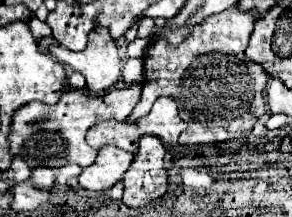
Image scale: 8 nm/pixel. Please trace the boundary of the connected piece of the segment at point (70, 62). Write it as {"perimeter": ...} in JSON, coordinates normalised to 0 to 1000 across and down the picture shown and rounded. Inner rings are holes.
{"perimeter":[[[339,120],[312,138],[298,221],[277,240],[250,240],[216,212],[168,212],[168,249],[195,286],[284,341],[298,406],[318,424],[366,415],[414,359],[414,276],[366,129]]]}

